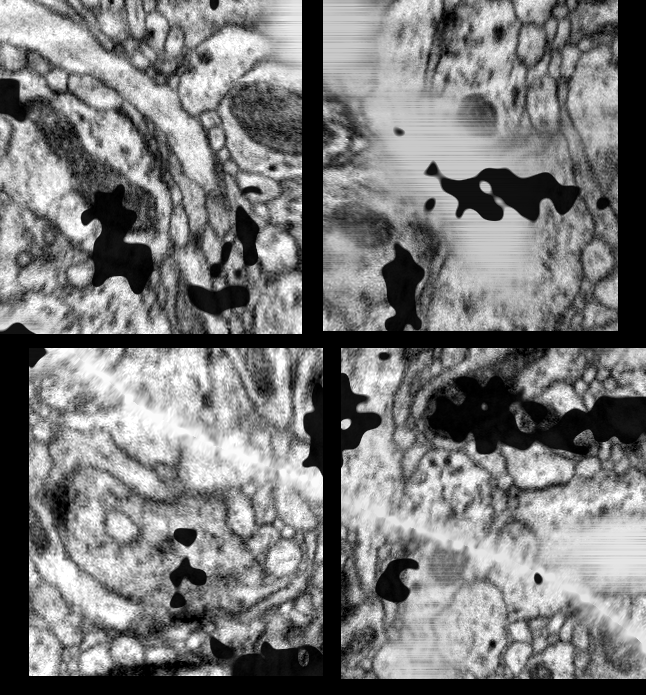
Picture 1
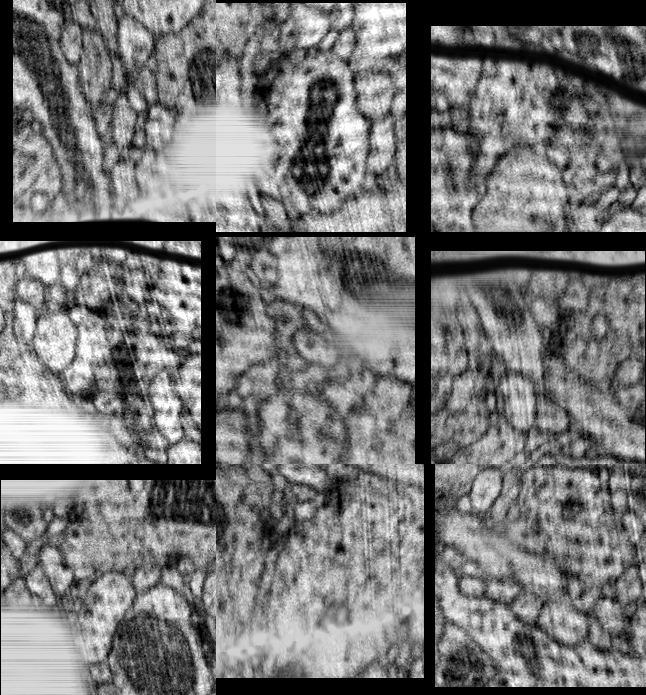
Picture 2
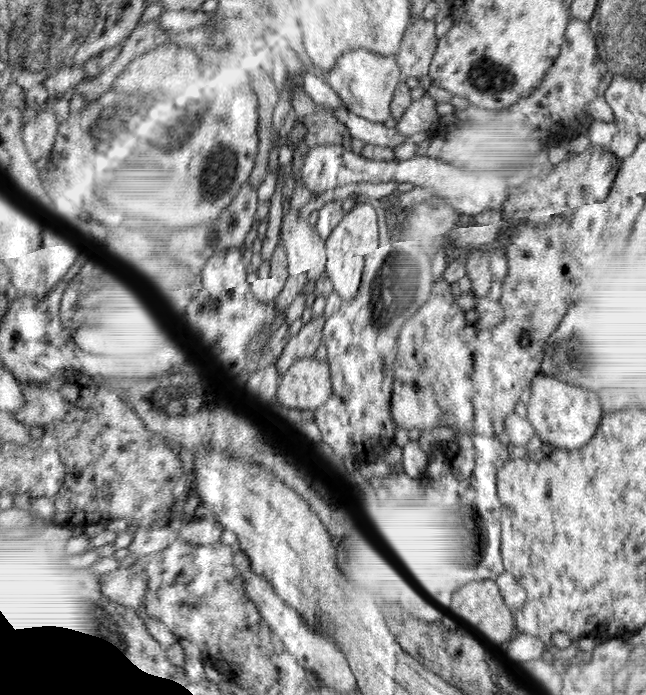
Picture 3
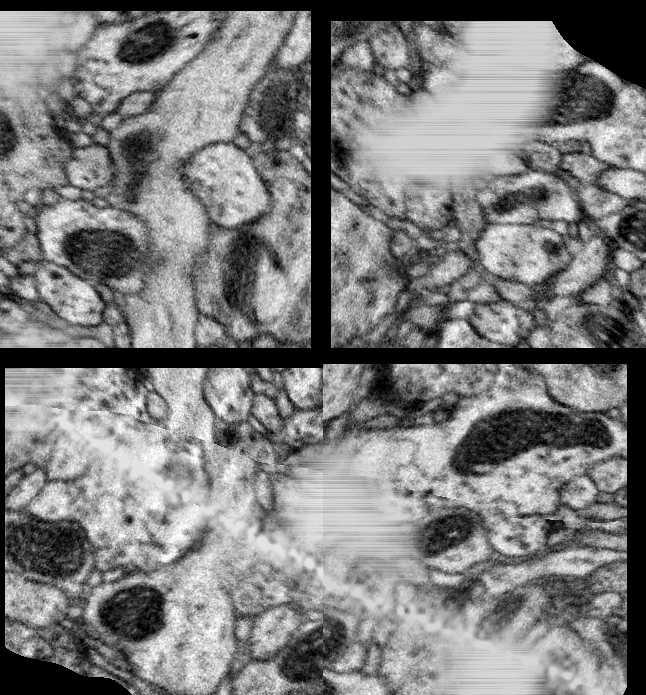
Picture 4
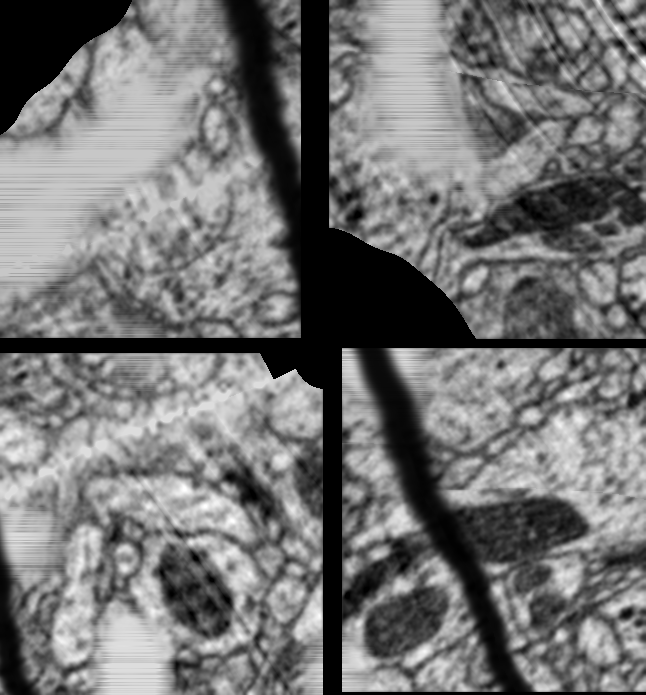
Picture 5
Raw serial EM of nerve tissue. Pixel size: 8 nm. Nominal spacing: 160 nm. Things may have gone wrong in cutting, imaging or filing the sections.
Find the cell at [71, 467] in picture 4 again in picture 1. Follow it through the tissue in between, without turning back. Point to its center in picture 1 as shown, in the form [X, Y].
[95, 94]

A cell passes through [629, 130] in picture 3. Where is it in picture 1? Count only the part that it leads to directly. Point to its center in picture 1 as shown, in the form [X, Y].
[542, 97]

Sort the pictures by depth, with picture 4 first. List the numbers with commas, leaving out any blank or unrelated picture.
4, 2, 1, 5, 3

